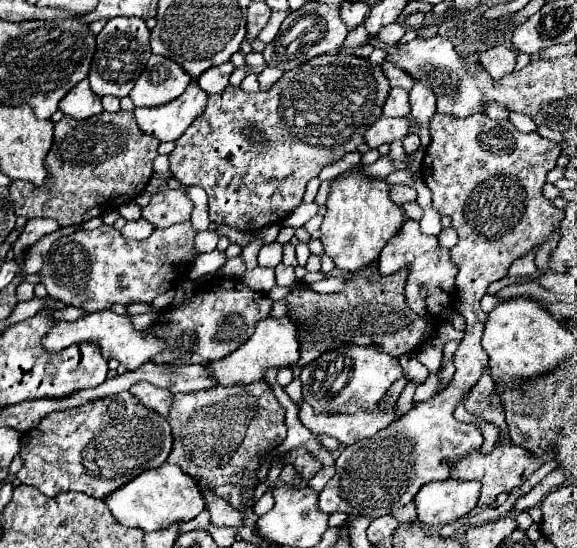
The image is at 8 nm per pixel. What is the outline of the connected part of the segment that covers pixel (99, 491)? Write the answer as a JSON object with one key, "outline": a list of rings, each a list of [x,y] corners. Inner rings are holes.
{"outline":[[[129,391],[113,395],[109,399],[97,399],[85,407],[75,407],[67,411],[49,413],[41,423],[23,435],[21,441],[21,459],[23,469],[17,473],[17,479],[23,485],[39,489],[43,495],[53,497],[61,491],[81,491],[89,497],[105,497],[109,491],[125,485],[127,479],[137,477],[141,471],[159,467],[167,461],[173,447],[171,427],[165,417],[149,411],[133,397]]]}

